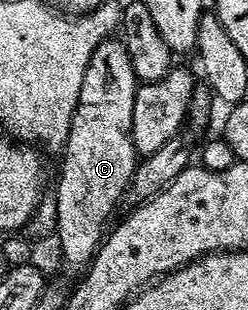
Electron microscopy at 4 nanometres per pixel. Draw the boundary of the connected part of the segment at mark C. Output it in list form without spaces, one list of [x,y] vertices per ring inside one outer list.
[[[120,39],[101,41],[95,54],[91,54],[91,62],[87,62],[83,86],[79,86],[79,102],[59,156],[61,177],[55,193],[55,237],[61,243],[62,258],[78,270],[84,269],[100,248],[114,219],[113,211],[128,193],[129,181],[139,163],[137,147],[131,138],[131,106],[135,106],[138,87],[131,58],[127,58]]]

